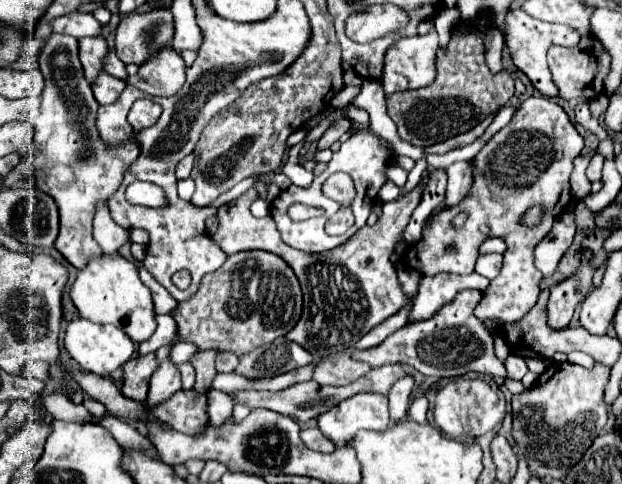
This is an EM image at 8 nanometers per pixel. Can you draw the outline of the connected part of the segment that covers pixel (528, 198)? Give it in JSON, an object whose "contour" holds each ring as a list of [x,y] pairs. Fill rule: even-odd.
{"contour":[[[543,95],[529,97],[517,109],[511,123],[495,133],[469,161],[473,169],[469,195],[459,205],[441,211],[433,219],[421,241],[411,245],[405,253],[405,265],[427,277],[437,273],[469,275],[475,269],[479,245],[489,237],[501,237],[507,245],[503,269],[491,281],[475,315],[479,319],[501,319],[505,323],[515,323],[537,303],[537,295],[541,291],[539,281],[543,275],[535,267],[533,251],[551,231],[553,219],[557,219],[569,205],[569,175],[573,171],[573,159],[581,153],[581,149],[583,137],[577,133],[563,107]],[[533,203],[543,205],[545,215],[541,225],[529,229],[519,225],[519,217]],[[459,211],[469,211],[469,219],[461,229],[451,229],[451,219]],[[449,245],[453,245],[453,251],[447,251]]]}

